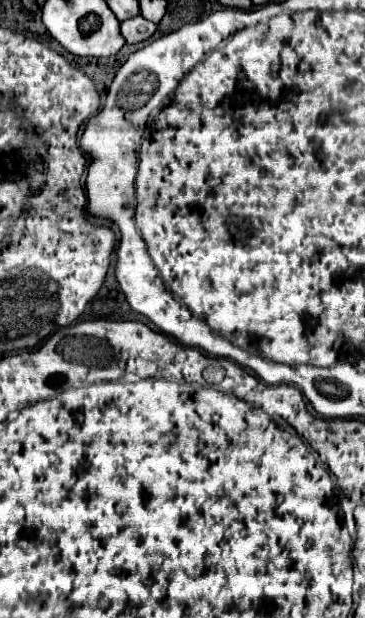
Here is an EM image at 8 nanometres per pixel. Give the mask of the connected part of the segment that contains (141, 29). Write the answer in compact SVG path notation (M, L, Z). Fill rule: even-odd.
M135 16L135 18L129 18L129 20L121 22L121 34L127 40L127 44L143 42L143 40L151 38L155 30L157 30L157 24L145 20L143 16Z

